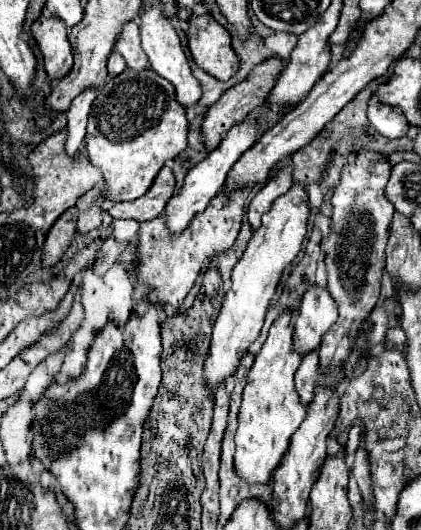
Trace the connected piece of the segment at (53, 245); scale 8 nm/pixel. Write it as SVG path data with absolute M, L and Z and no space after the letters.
M72 207L68 211L64 211L50 227L46 241L44 241L44 249L42 249L44 267L56 265L60 261L62 253L68 249L72 235L76 233L76 217L78 217L78 207Z

